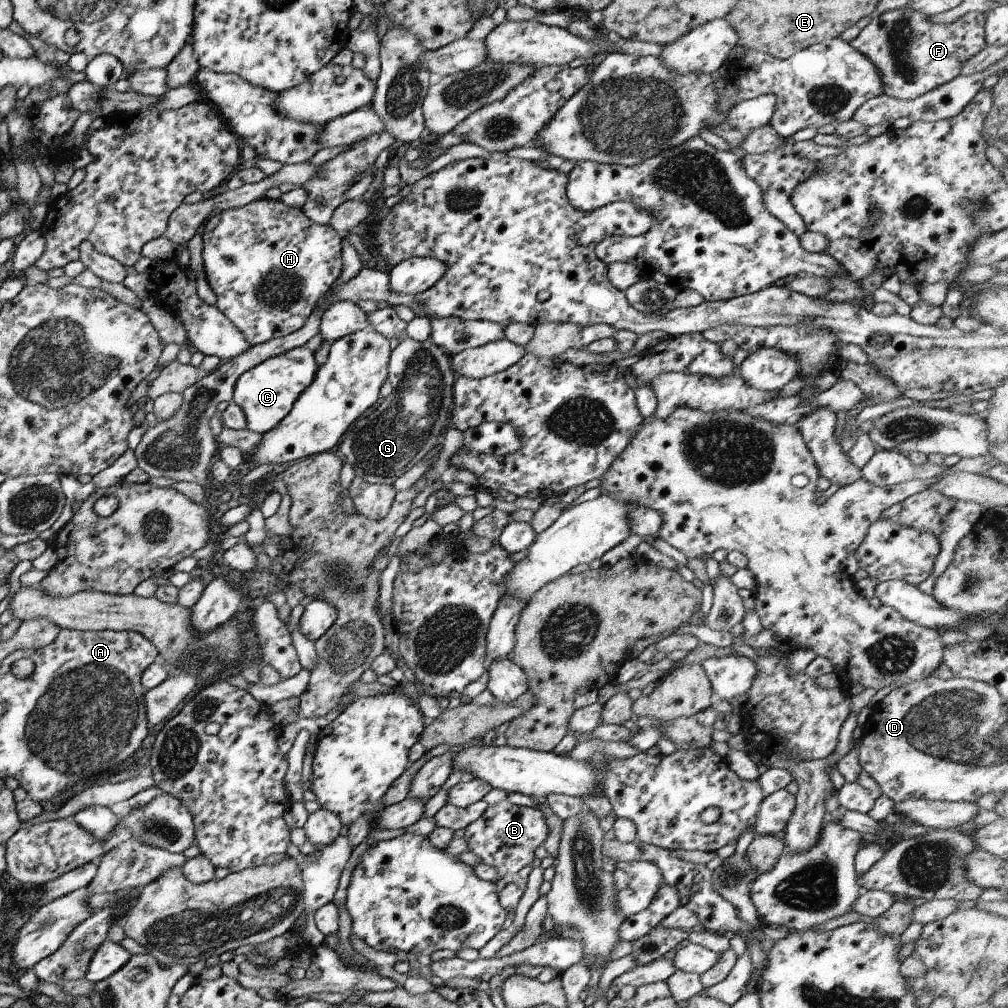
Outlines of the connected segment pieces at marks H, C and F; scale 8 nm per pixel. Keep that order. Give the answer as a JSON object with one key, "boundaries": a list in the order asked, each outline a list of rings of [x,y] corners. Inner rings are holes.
{"boundaries":[[[[261,197],[257,200],[249,201],[242,207],[233,207],[232,209],[225,209],[211,215],[202,225],[199,233],[202,236],[203,250],[202,266],[205,273],[205,280],[209,285],[209,288],[215,294],[216,307],[219,312],[225,315],[227,320],[231,321],[231,324],[244,336],[245,342],[248,345],[256,345],[264,343],[269,339],[276,339],[291,334],[296,330],[299,330],[305,319],[314,310],[315,303],[319,301],[325,293],[331,290],[334,282],[341,274],[342,258],[341,258],[341,236],[338,232],[335,232],[333,228],[327,225],[315,224],[311,219],[308,219],[300,208],[293,208],[283,204],[280,199],[268,199],[267,197]]],[[[303,346],[268,358],[240,374],[232,391],[232,401],[244,414],[245,429],[262,435],[273,428],[290,412],[293,402],[313,380],[317,369],[313,353]]],[[[908,7],[891,9],[882,12],[879,16],[871,16],[869,23],[863,27],[854,39],[848,43],[865,58],[868,58],[880,73],[882,93],[894,99],[914,99],[929,92],[932,88],[949,82],[959,75],[961,64],[983,50],[984,41],[984,14],[969,11],[951,23],[933,23],[927,21],[926,16],[917,10]]]]}

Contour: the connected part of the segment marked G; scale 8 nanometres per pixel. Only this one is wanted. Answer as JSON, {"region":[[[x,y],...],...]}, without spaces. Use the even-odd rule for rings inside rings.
{"region":[[[405,337],[395,348],[393,348],[390,354],[390,359],[387,363],[386,378],[392,388],[390,395],[387,396],[384,402],[378,403],[373,408],[369,407],[364,412],[364,416],[357,417],[353,420],[353,422],[347,427],[347,430],[343,433],[343,436],[341,436],[334,451],[341,457],[343,462],[349,463],[352,466],[355,477],[359,477],[368,483],[391,485],[398,476],[405,474],[405,471],[409,470],[411,466],[417,464],[419,460],[422,460],[426,455],[429,455],[439,447],[443,432],[448,427],[448,418],[450,416],[449,406],[452,405],[452,384],[455,377],[456,376],[453,374],[451,369],[451,357],[445,354],[441,347],[433,344],[433,341],[430,338],[425,339],[423,342],[419,342],[410,339],[409,337]]]}

